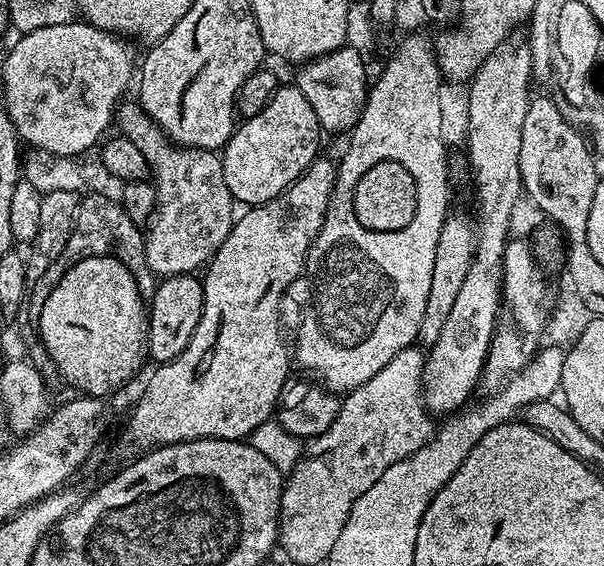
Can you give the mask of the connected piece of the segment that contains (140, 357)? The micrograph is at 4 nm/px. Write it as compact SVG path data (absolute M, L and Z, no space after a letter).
M94 256L88 257L86 260L80 261L78 265L74 265L68 273L61 278L59 285L56 286L48 297L48 301L44 304L43 312L40 313L39 323L36 326L37 334L40 340L45 345L48 354L52 361L56 363L56 369L65 379L65 382L70 387L74 386L75 392L81 393L86 397L110 397L113 393L121 388L125 388L130 382L129 379L137 373L142 367L142 362L147 362L148 348L146 346L146 334L150 328L150 320L148 318L148 307L142 299L140 293L137 291L137 283L133 280L132 273L125 268L125 265L112 256Z

